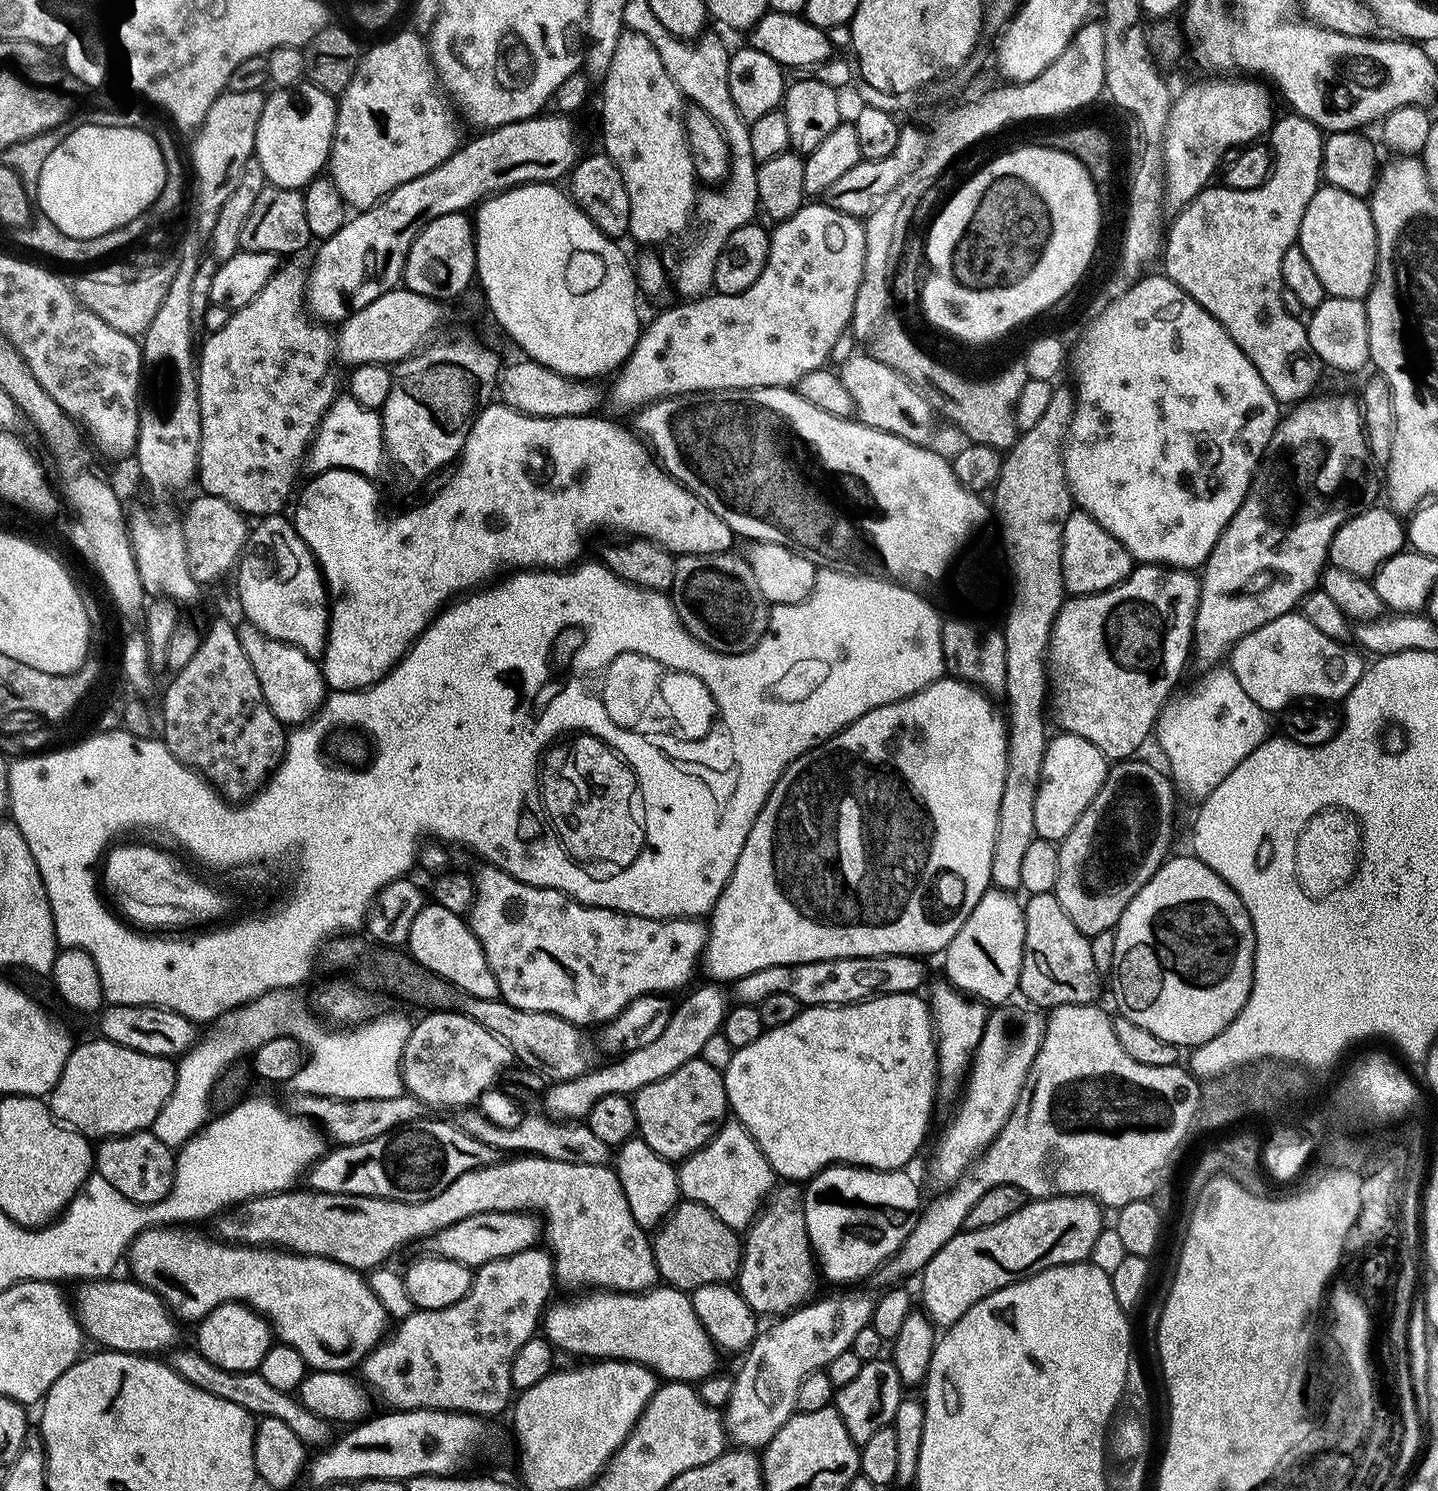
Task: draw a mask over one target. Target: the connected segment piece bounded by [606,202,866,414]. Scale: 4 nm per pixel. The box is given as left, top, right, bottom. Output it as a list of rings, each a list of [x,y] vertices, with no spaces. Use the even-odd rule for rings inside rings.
[[[805,202],[797,212],[790,214],[790,218],[779,221],[771,229],[772,241],[770,254],[766,258],[766,270],[758,274],[758,282],[750,286],[750,290],[742,290],[742,294],[709,294],[699,298],[689,299],[687,302],[676,302],[673,308],[660,312],[652,321],[643,325],[638,342],[634,350],[624,361],[622,367],[615,373],[616,381],[612,389],[607,389],[606,400],[620,412],[635,413],[647,404],[656,400],[665,400],[671,396],[688,396],[691,392],[735,392],[737,388],[763,388],[765,390],[784,390],[787,386],[794,386],[801,377],[810,374],[810,370],[818,370],[828,364],[828,355],[838,342],[840,336],[849,331],[854,310],[854,298],[858,298],[858,286],[862,282],[862,270],[866,262],[866,234],[863,223],[850,214],[842,214],[842,210],[834,210],[823,202]]]

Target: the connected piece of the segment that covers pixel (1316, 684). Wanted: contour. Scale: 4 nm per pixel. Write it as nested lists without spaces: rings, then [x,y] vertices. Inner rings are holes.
[[[1293,610],[1282,618],[1274,618],[1274,622],[1266,622],[1266,626],[1258,626],[1258,630],[1232,645],[1230,669],[1242,690],[1268,714],[1279,713],[1290,702],[1307,696],[1340,702],[1354,690],[1366,667],[1365,657],[1355,647],[1346,645],[1326,638],[1322,630]]]

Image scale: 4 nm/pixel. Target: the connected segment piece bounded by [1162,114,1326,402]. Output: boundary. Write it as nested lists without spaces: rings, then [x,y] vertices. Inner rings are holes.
[[[1295,114],[1287,115],[1282,117],[1281,120],[1279,117],[1270,129],[1270,137],[1272,136],[1272,144],[1270,143],[1272,175],[1268,177],[1266,182],[1262,182],[1262,186],[1258,186],[1254,190],[1234,190],[1223,186],[1217,186],[1217,188],[1209,186],[1202,189],[1185,208],[1179,209],[1173,215],[1176,217],[1173,218],[1172,225],[1169,228],[1167,225],[1166,239],[1162,244],[1162,260],[1164,256],[1162,272],[1168,279],[1174,281],[1183,292],[1190,294],[1190,298],[1194,298],[1194,302],[1198,302],[1198,306],[1202,306],[1223,326],[1226,334],[1230,334],[1230,338],[1238,346],[1238,350],[1242,350],[1242,354],[1246,354],[1246,358],[1254,366],[1254,370],[1258,370],[1258,374],[1262,374],[1262,382],[1266,382],[1270,394],[1274,394],[1277,402],[1285,402],[1284,400],[1298,402],[1309,395],[1308,390],[1319,380],[1322,365],[1310,346],[1307,323],[1301,317],[1289,314],[1282,307],[1282,290],[1284,289],[1284,283],[1282,282],[1282,254],[1286,254],[1286,250],[1290,250],[1290,246],[1299,241],[1300,227],[1302,226],[1302,218],[1306,214],[1306,206],[1310,206],[1310,198],[1314,198],[1316,191],[1322,187],[1321,170],[1323,168],[1323,148],[1326,136],[1322,129],[1312,122],[1310,118]]]

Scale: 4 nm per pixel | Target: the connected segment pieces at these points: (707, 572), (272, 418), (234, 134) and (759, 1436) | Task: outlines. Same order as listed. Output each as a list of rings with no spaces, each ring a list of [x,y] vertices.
[[[729,550],[714,554],[677,555],[674,586],[670,590],[670,599],[682,627],[710,650],[727,656],[750,651],[766,634],[770,615],[770,605],[754,578],[754,570],[750,570],[750,562],[743,555],[735,556],[734,553]]]
[[[284,262],[277,268],[276,273],[270,278],[270,282],[266,284],[262,290],[262,294],[258,294],[258,298],[254,298],[254,302],[246,302],[246,306],[235,309],[231,313],[232,316],[208,341],[204,344],[204,350],[198,354],[198,383],[200,386],[200,421],[202,422],[202,434],[200,435],[200,462],[198,465],[198,484],[201,484],[203,491],[210,496],[217,496],[222,498],[226,502],[230,502],[230,506],[234,506],[238,511],[247,514],[249,517],[256,516],[255,518],[263,518],[266,516],[275,516],[283,513],[284,503],[288,500],[288,495],[292,492],[292,487],[296,484],[296,475],[300,472],[300,467],[303,469],[306,464],[306,457],[308,455],[309,447],[312,443],[312,437],[316,434],[316,427],[319,426],[320,420],[326,414],[326,410],[336,401],[338,395],[338,389],[336,389],[336,368],[338,369],[338,357],[336,355],[336,337],[331,327],[325,326],[321,321],[313,318],[306,311],[306,293],[308,290],[308,273],[304,267],[300,264],[292,264],[296,262]]]
[[[244,88],[241,92],[232,92],[233,90],[225,90],[220,93],[220,96],[214,102],[214,106],[210,106],[210,110],[206,110],[206,118],[200,124],[200,127],[196,129],[194,135],[191,137],[192,140],[192,164],[190,160],[190,168],[196,171],[196,196],[200,199],[200,209],[196,212],[196,224],[204,231],[204,234],[211,234],[214,230],[214,222],[218,219],[218,210],[222,210],[222,205],[226,203],[226,198],[230,198],[230,194],[234,194],[234,186],[238,186],[238,178],[242,174],[242,170],[246,166],[248,160],[253,159],[255,150],[255,134],[258,129],[258,120],[263,112],[263,104],[265,99],[265,93],[260,93],[256,88]]]
[[[828,1296],[825,1300],[815,1300],[801,1304],[787,1316],[773,1319],[765,1332],[757,1331],[756,1339],[743,1353],[744,1361],[734,1372],[732,1393],[722,1412],[724,1431],[733,1445],[763,1449],[796,1412],[802,1378],[827,1369],[838,1354],[856,1344],[864,1327],[866,1330],[872,1323],[876,1304],[872,1296]]]

